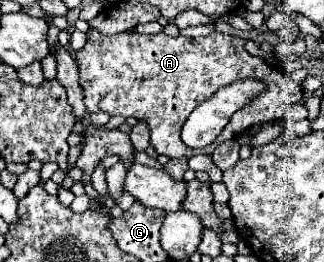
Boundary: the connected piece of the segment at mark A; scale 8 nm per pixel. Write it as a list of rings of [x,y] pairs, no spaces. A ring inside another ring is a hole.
[[[90,29],[88,31],[88,43],[84,49],[76,53],[76,63],[80,69],[80,85],[84,89],[84,103],[86,109],[92,113],[104,111],[108,115],[122,115],[122,117],[136,117],[138,121],[146,121],[150,125],[152,133],[152,145],[160,155],[168,157],[192,157],[198,153],[212,153],[222,141],[238,137],[242,131],[250,129],[252,125],[264,125],[264,123],[274,123],[280,119],[280,109],[292,107],[302,99],[302,89],[300,85],[294,85],[288,73],[282,73],[282,69],[268,65],[264,59],[250,55],[244,49],[244,39],[224,35],[224,33],[212,33],[208,37],[196,37],[196,39],[186,39],[186,37],[170,37],[166,33],[156,33],[156,35],[142,35],[142,33],[118,33],[112,37],[100,35],[98,31]],[[242,79],[258,79],[266,85],[266,89],[256,95],[250,103],[246,103],[240,111],[232,115],[228,125],[222,129],[222,133],[216,137],[214,143],[202,149],[190,149],[182,143],[180,139],[180,129],[184,121],[188,119],[190,111],[194,111],[200,103],[206,101],[206,97],[214,95],[214,91],[226,87],[228,83],[236,83]]]

